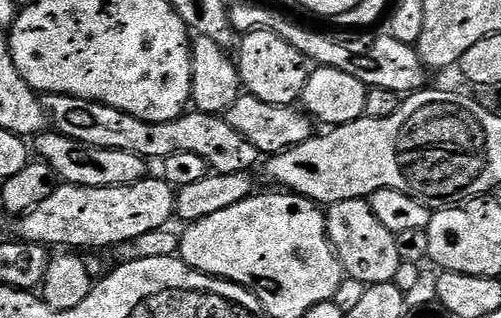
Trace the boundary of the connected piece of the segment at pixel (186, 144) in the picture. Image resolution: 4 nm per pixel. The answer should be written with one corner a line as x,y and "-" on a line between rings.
46,95
44,106
53,130
84,145
136,153
147,161
162,161
172,153
196,153
196,157
204,157
211,169
220,175
241,171
250,173
255,170
253,167
257,165
258,159
260,163
256,145
236,133
236,129
232,129
232,125
228,125
222,115
184,113
179,119
167,123
153,123
132,117
120,109
112,109
112,105
94,103
75,95

